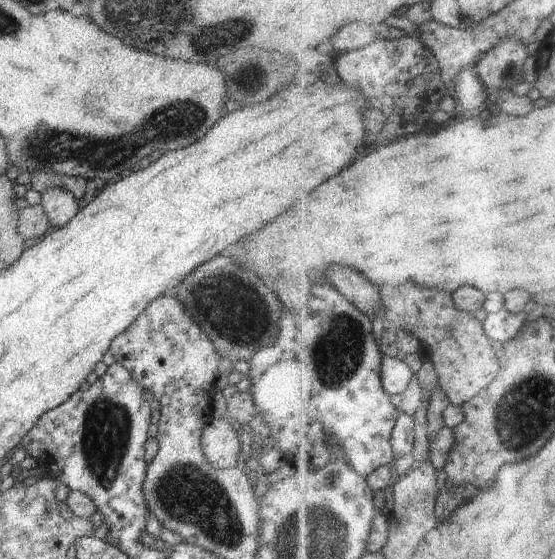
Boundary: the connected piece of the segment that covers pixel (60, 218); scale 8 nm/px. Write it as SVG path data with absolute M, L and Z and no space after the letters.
M61 188L46 189L40 196L52 229L62 228L79 211L74 195Z

